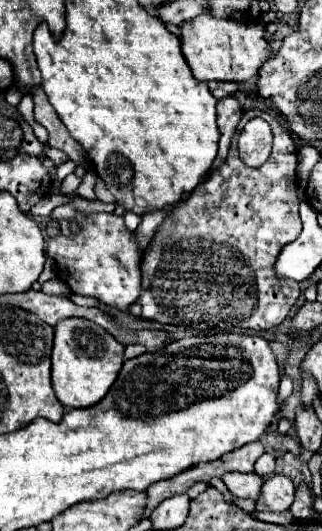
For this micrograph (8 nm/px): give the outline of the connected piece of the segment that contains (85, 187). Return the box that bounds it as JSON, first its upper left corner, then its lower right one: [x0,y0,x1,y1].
[76,172,96,200]

